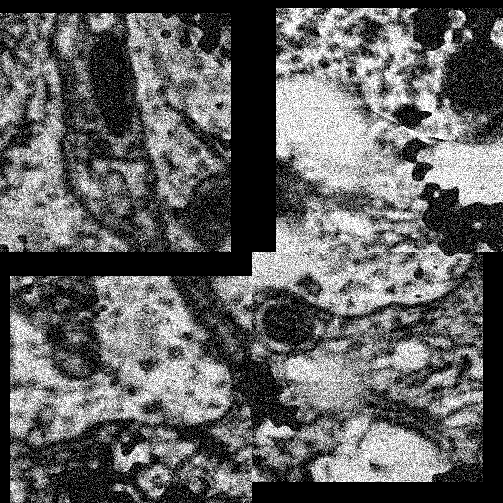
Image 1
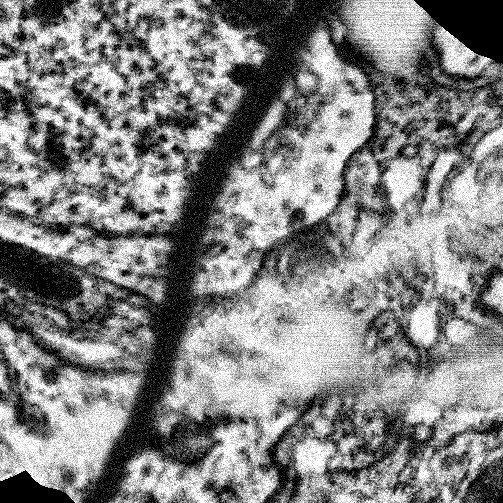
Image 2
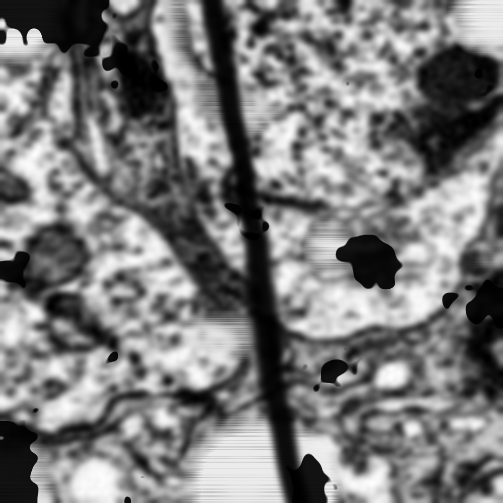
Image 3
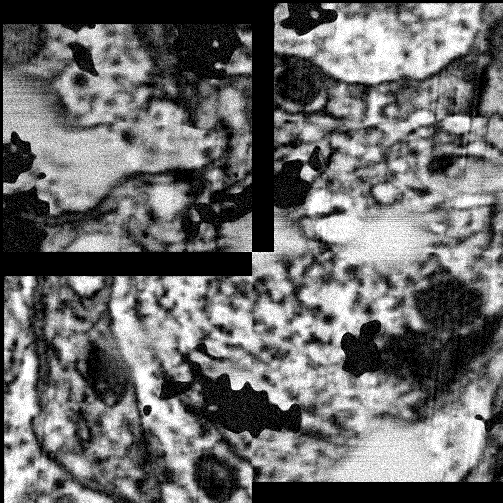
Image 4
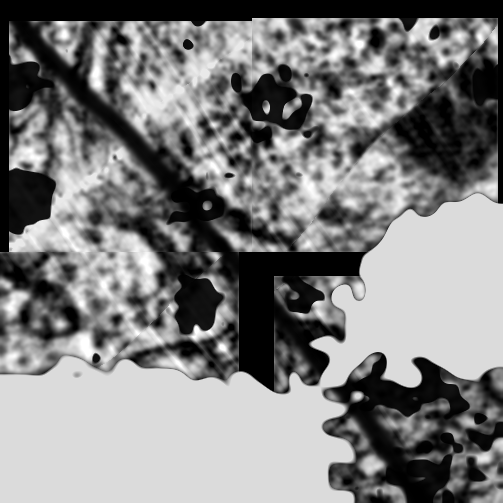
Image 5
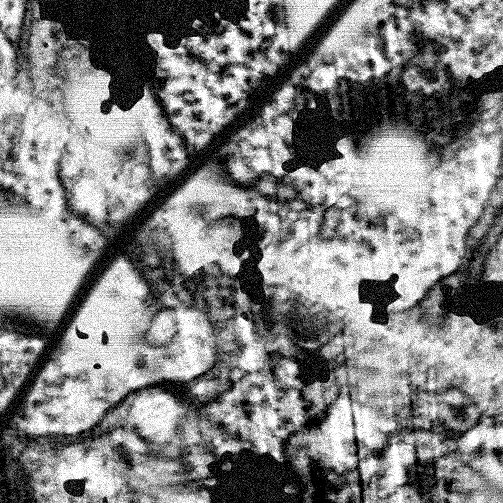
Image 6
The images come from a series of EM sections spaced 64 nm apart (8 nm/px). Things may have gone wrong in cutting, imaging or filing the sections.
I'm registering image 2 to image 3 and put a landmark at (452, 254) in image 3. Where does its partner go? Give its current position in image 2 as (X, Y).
(329, 61)

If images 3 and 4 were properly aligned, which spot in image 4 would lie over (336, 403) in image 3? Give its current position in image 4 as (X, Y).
(404, 148)

